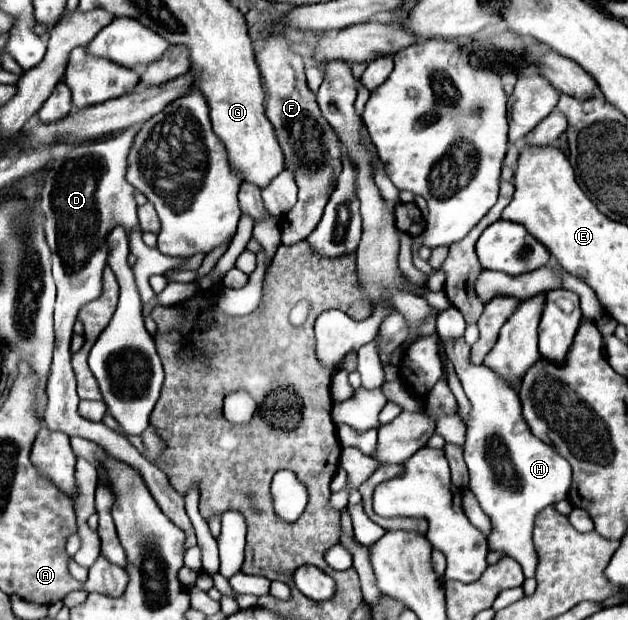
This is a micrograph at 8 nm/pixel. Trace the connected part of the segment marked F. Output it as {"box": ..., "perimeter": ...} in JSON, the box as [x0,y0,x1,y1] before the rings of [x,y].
{"box":[258,35,342,245],"perimeter":[[[276,35],[268,37],[266,49],[260,53],[258,61],[262,79],[268,89],[266,117],[276,129],[276,139],[282,147],[286,169],[294,173],[298,185],[298,201],[286,213],[286,217],[282,217],[280,223],[282,243],[294,245],[306,239],[318,225],[322,211],[330,199],[330,193],[336,187],[338,175],[342,171],[342,151],[338,145],[340,141],[330,123],[324,125],[324,117],[316,103],[316,95],[306,85],[304,61],[290,49],[290,43]]]}

